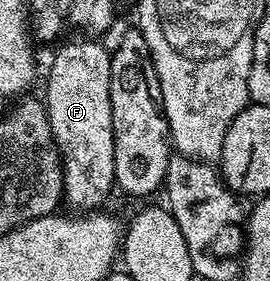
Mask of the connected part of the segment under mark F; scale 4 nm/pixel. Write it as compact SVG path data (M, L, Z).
M79 36L76 42L67 42L55 54L55 59L51 62L51 71L47 74L47 98L45 105L49 116L49 128L55 137L55 147L63 159L63 197L66 205L71 205L75 212L95 212L107 198L110 190L116 189L115 185L115 161L113 160L113 108L109 104L109 76L111 75L111 50L103 47L102 41L96 40L91 36Z

